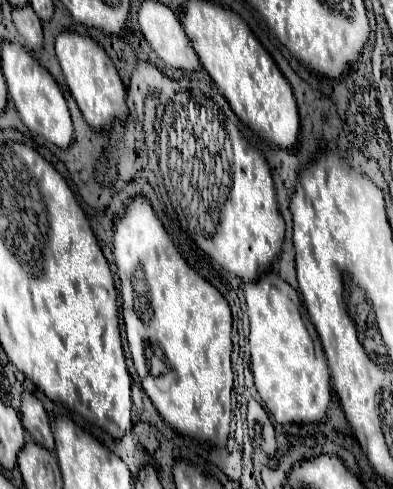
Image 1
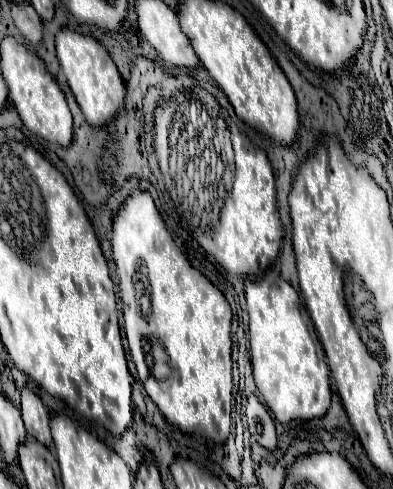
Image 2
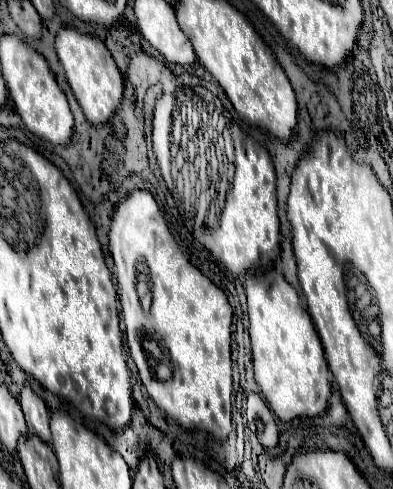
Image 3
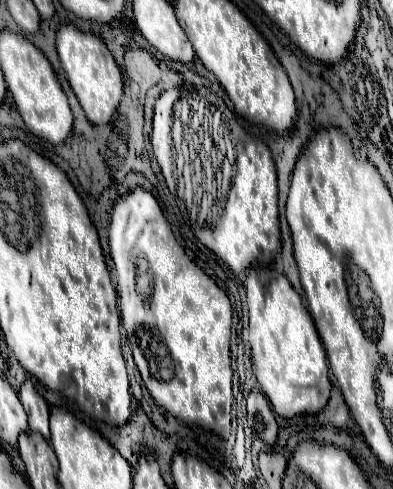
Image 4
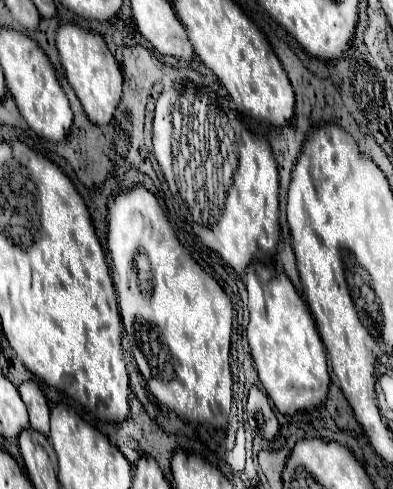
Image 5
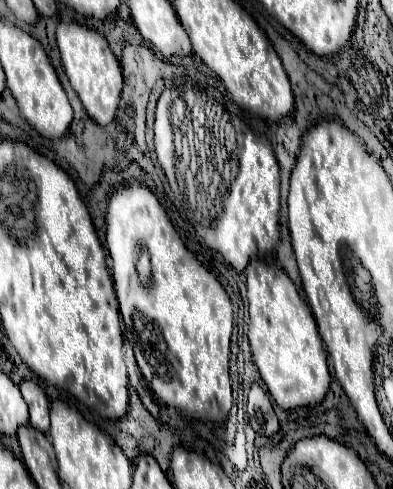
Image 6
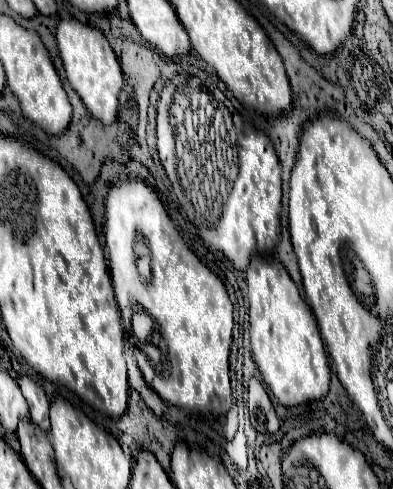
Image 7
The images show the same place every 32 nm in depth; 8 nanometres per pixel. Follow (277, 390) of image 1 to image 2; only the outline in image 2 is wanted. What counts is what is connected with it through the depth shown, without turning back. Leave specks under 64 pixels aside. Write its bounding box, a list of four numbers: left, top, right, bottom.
[246,280,332,422]

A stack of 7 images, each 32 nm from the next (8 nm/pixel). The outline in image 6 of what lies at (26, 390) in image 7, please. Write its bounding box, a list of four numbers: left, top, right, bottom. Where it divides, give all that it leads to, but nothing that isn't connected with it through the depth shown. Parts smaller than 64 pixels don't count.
[20,380,50,434]

